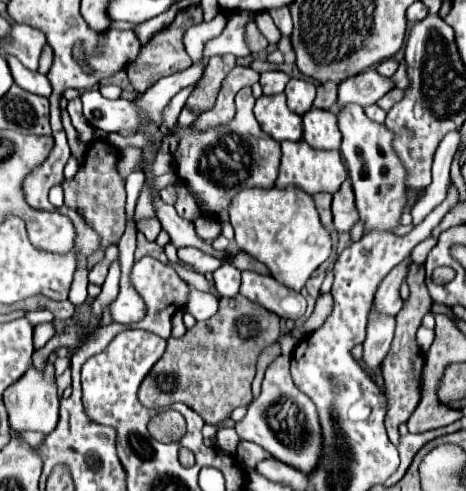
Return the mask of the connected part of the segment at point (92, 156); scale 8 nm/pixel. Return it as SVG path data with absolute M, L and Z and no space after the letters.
M107 141L91 143L79 173L71 181L63 183L65 205L79 207L83 211L87 225L101 237L101 251L95 251L87 259L89 269L103 259L103 253L109 245L119 243L125 231L125 181L119 177L119 173L115 173L115 165L117 165L117 149L113 145L109 145Z

